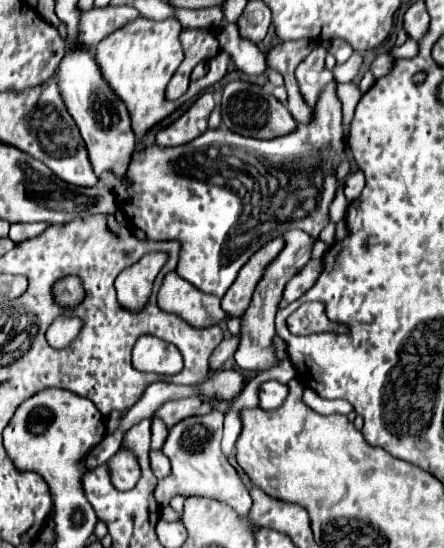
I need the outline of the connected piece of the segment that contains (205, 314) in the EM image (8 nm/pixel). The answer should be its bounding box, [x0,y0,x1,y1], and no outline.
[157,271,232,327]

